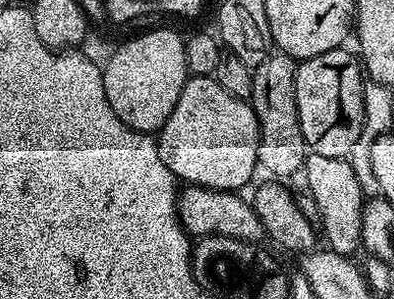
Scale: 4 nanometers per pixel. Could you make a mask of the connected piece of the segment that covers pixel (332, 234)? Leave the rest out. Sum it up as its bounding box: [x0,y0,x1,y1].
[304,152,364,257]

